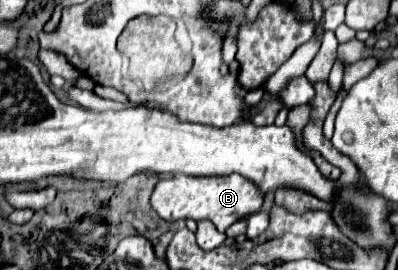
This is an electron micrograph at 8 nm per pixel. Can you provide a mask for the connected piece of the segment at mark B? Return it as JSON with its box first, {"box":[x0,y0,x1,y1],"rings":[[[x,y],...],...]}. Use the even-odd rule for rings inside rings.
{"box":[152,174,262,232],"rings":[[[240,174],[230,176],[218,176],[218,178],[192,178],[192,176],[172,176],[166,180],[160,180],[154,186],[152,192],[152,208],[156,214],[166,220],[210,220],[220,232],[226,232],[228,226],[232,226],[236,220],[250,216],[260,210],[262,206],[262,192],[254,182],[248,182],[246,178],[240,178]]]}

